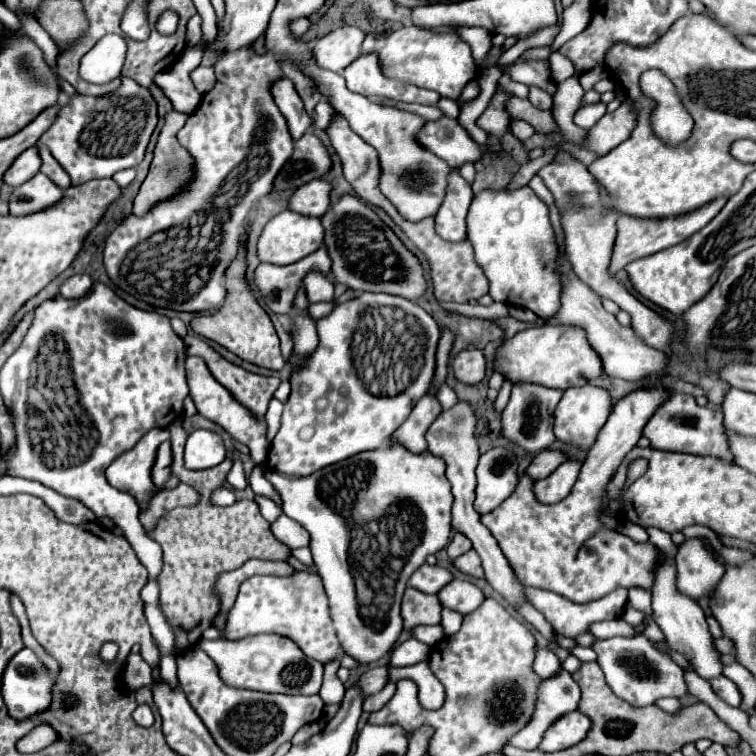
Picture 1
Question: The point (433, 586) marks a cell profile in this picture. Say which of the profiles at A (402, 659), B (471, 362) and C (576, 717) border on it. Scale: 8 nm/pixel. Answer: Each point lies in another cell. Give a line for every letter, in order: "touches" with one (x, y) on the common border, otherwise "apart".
A: apart
B: apart
C: apart

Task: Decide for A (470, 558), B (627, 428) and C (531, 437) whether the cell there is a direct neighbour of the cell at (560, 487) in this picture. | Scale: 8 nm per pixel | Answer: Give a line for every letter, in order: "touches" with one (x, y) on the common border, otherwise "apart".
A: apart
B: touches (562, 498)
C: apart

